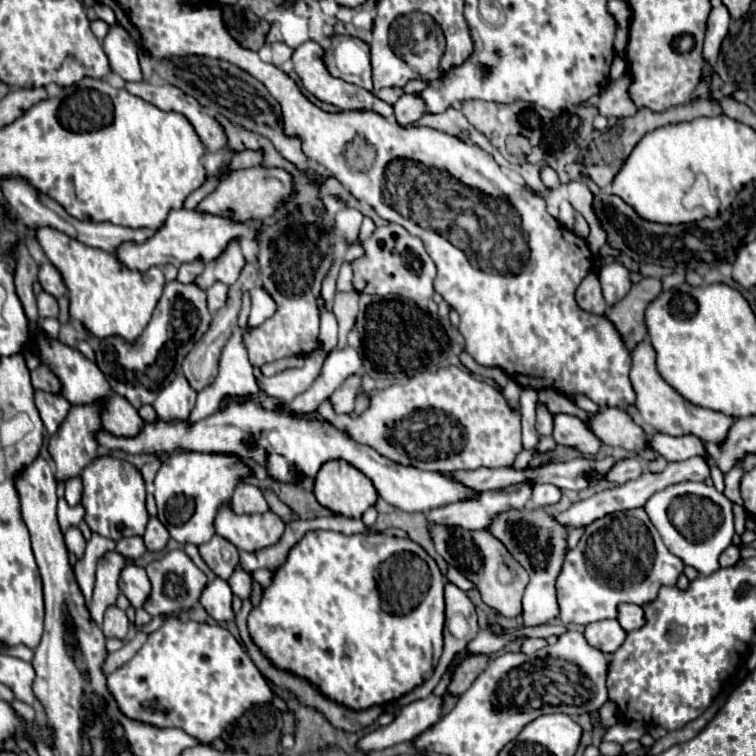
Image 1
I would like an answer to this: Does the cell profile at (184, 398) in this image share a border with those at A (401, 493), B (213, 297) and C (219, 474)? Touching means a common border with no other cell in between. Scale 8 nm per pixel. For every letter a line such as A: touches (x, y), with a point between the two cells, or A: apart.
A: touches (172, 419)
B: apart
C: apart

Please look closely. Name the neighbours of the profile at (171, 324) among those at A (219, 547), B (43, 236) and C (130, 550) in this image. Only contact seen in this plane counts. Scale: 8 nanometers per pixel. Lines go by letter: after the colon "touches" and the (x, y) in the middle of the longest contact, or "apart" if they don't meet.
A: apart
B: touches (144, 327)
C: apart

